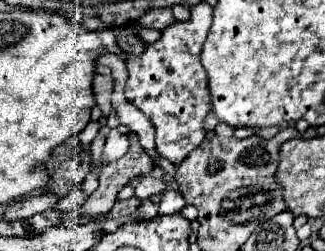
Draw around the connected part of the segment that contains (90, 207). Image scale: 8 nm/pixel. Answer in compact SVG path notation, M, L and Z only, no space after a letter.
M130 133L129 138L131 148L125 156L101 168L99 186L83 206L81 224L91 226L91 220L95 220L101 214L107 214L113 208L119 190L127 185L129 180L142 174L151 174L153 160L143 152L134 133Z

